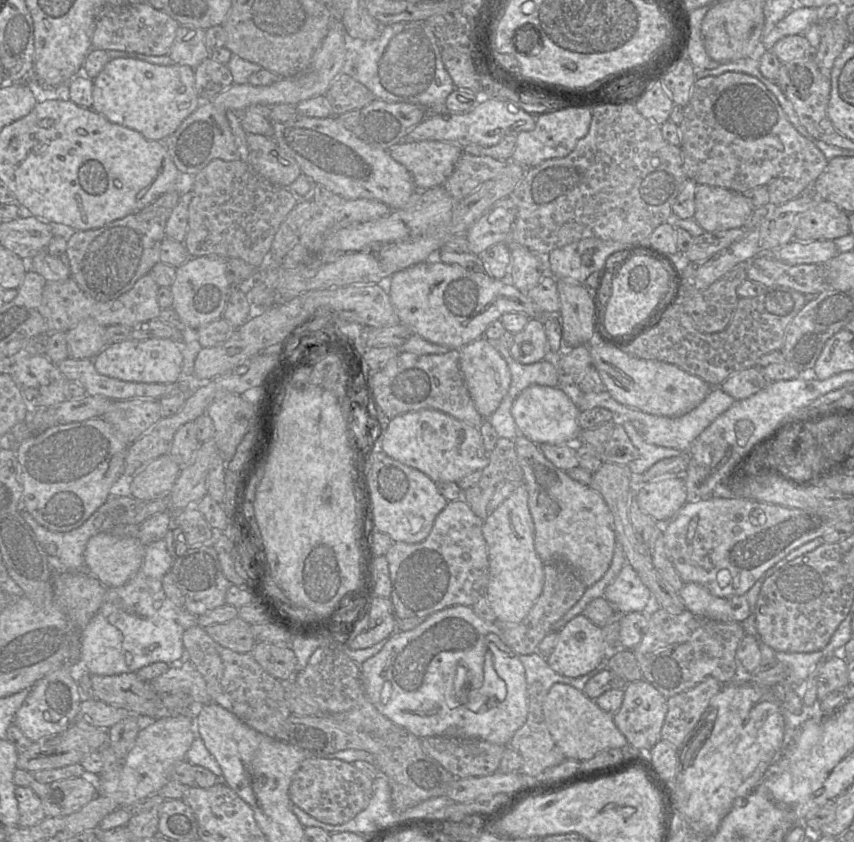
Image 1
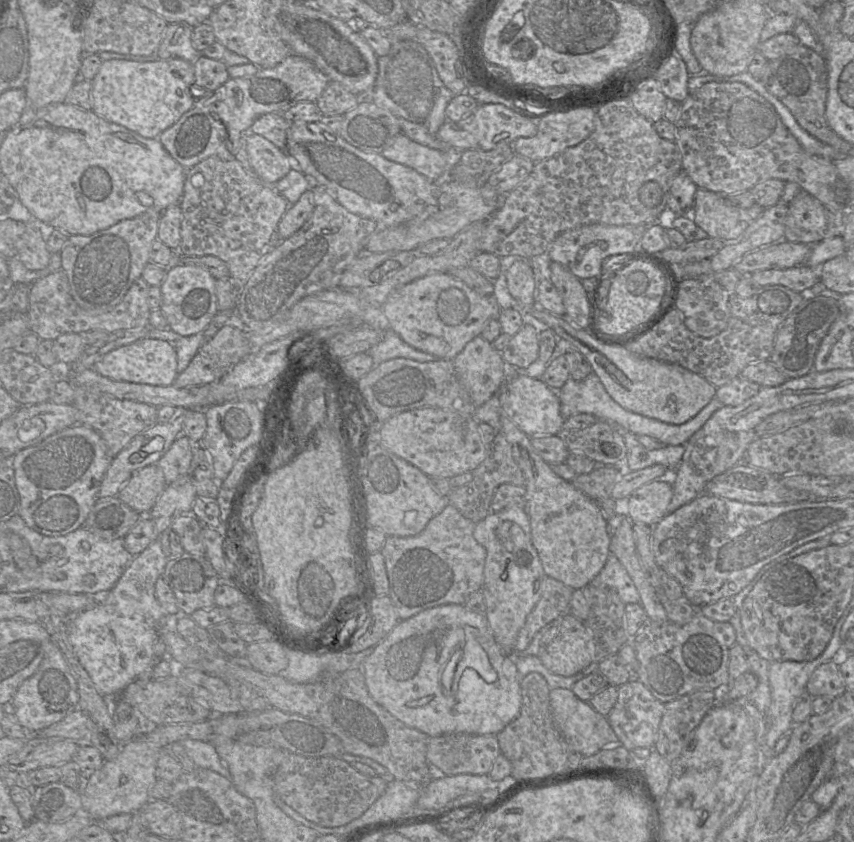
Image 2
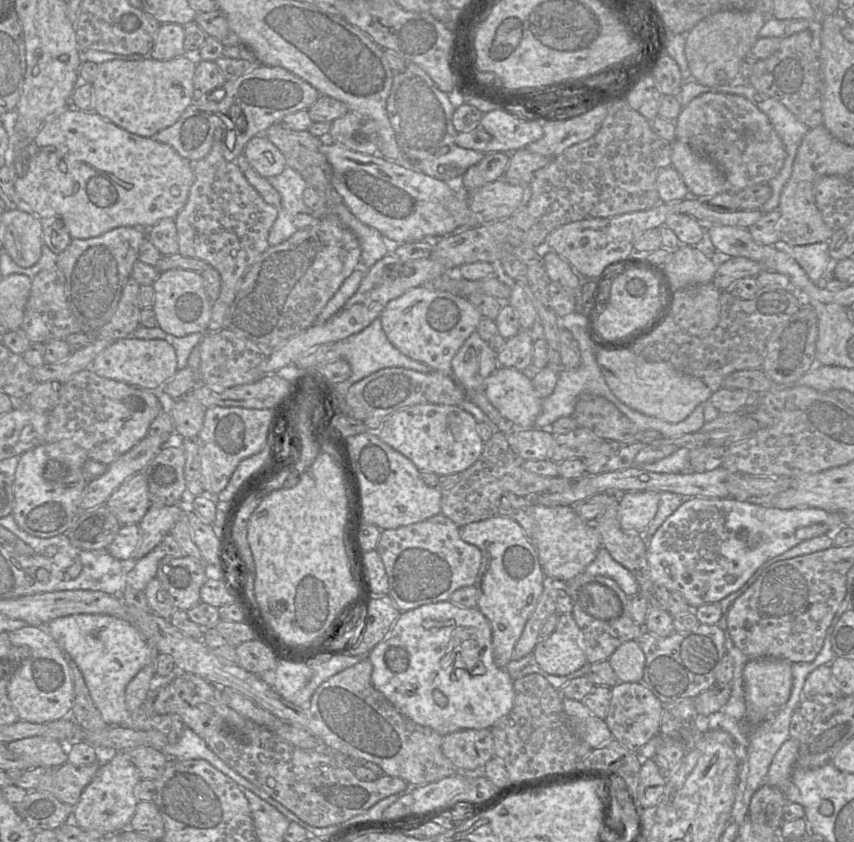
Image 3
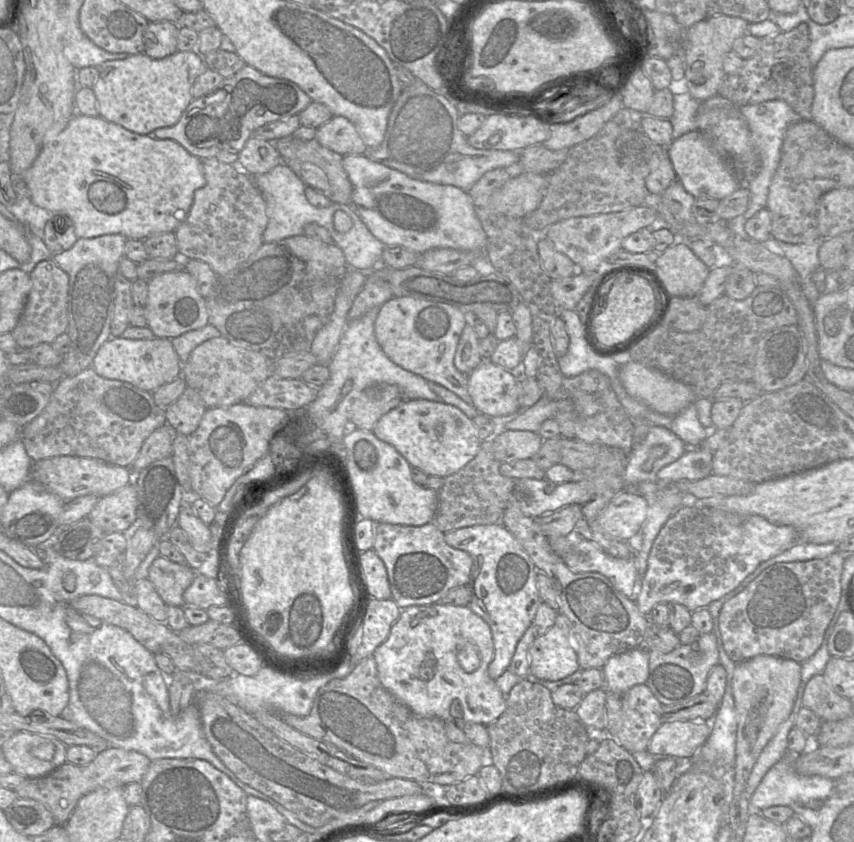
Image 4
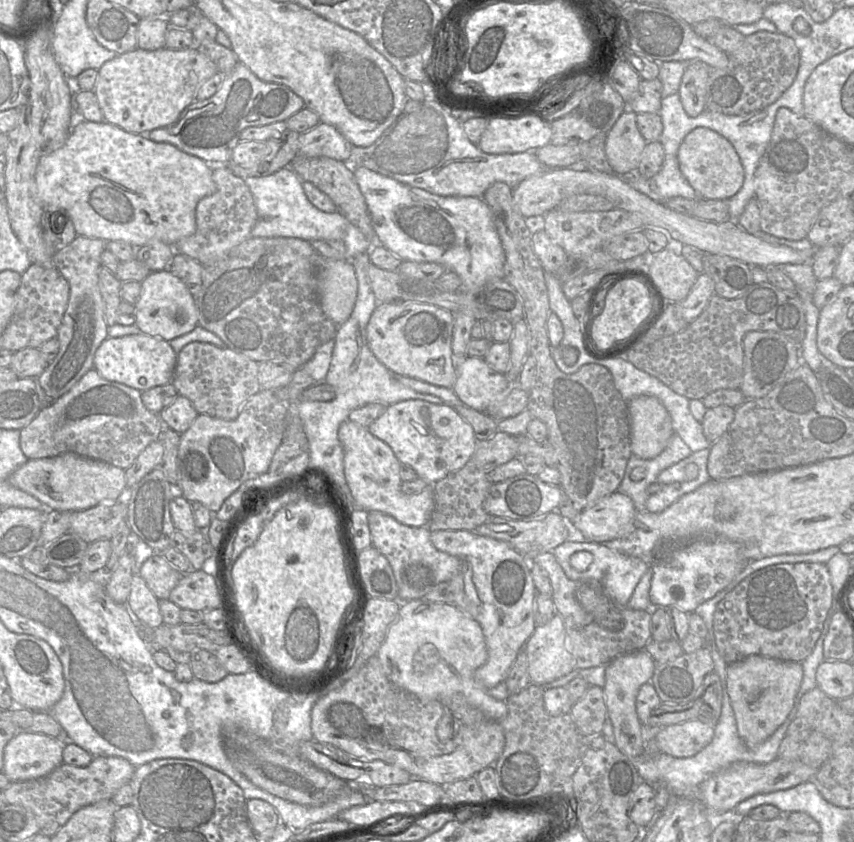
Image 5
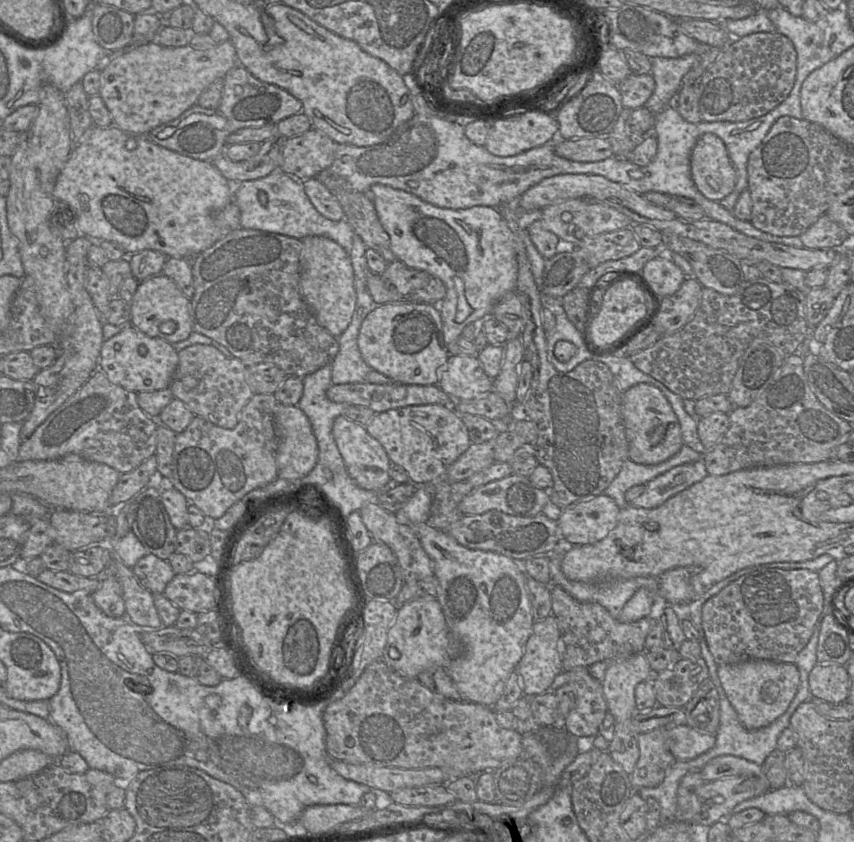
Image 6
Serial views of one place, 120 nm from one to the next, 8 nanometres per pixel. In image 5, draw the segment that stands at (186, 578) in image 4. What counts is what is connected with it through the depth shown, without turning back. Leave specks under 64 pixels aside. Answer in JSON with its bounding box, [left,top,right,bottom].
[141,553,182,599]

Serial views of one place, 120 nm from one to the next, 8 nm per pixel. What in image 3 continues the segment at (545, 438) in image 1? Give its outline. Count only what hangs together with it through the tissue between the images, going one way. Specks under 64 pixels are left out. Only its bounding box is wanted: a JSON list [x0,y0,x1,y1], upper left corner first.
[482,366,542,428]

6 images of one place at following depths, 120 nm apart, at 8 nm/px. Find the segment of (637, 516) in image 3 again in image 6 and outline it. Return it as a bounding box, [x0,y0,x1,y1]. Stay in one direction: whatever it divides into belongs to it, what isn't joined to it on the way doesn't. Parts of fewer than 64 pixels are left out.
[557,493,619,545]

